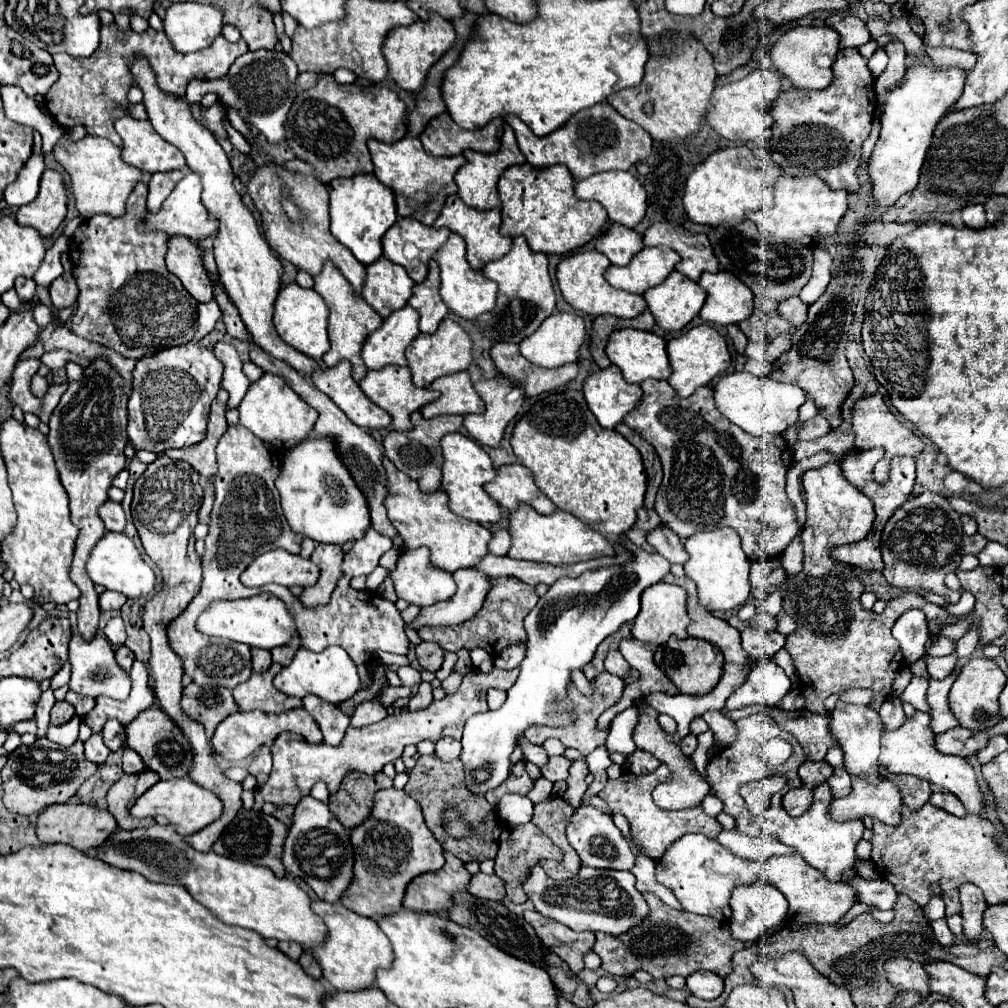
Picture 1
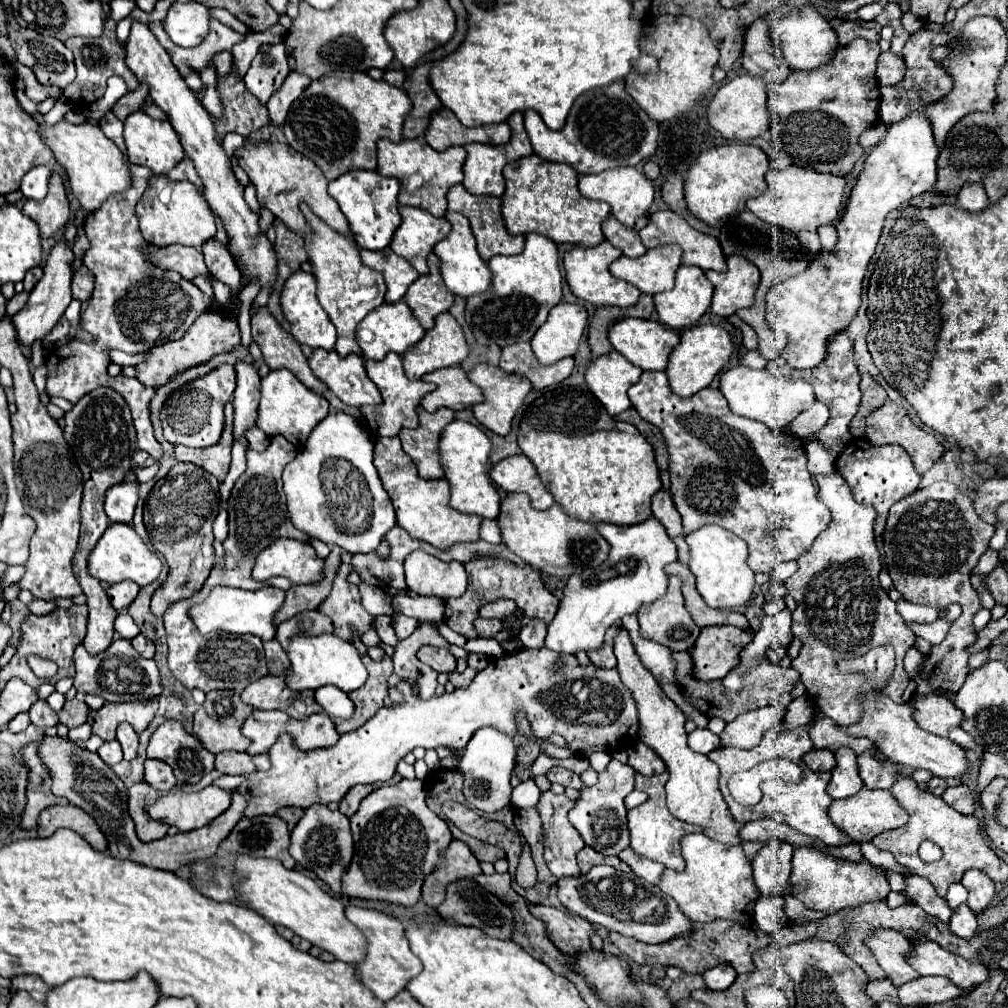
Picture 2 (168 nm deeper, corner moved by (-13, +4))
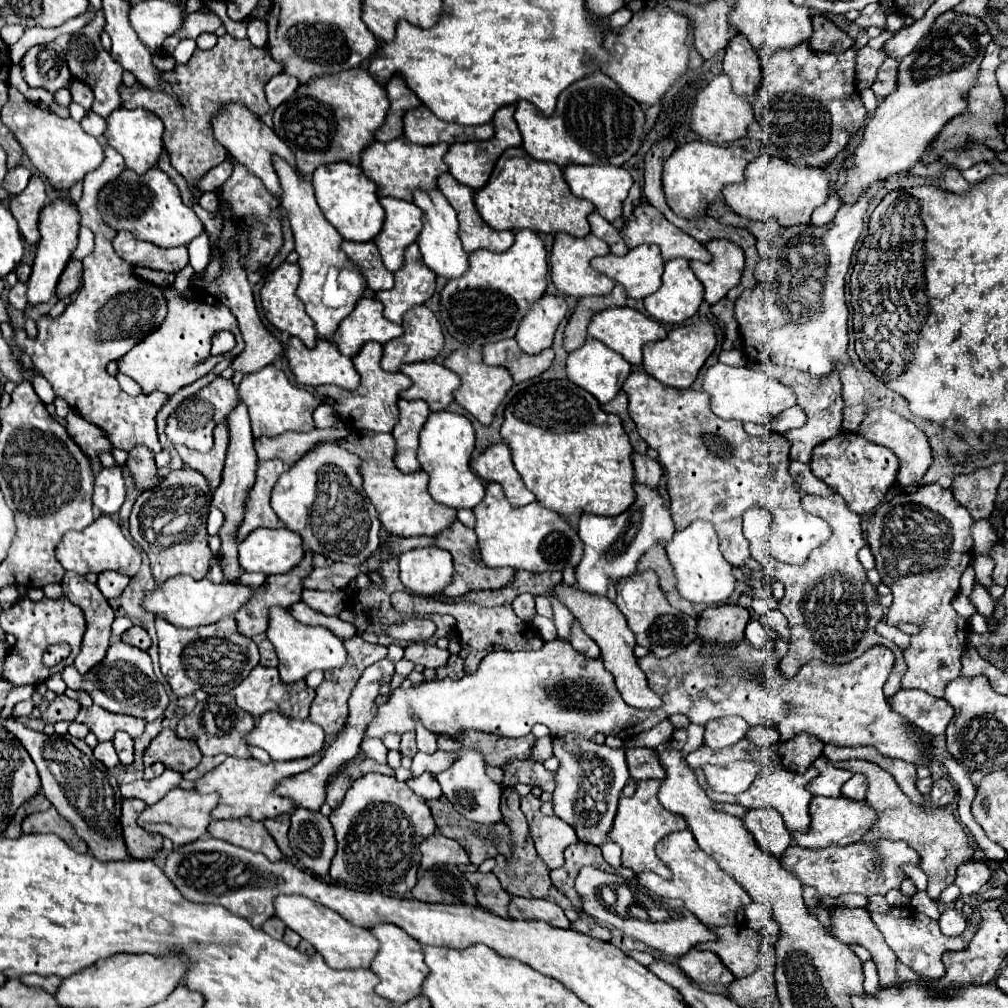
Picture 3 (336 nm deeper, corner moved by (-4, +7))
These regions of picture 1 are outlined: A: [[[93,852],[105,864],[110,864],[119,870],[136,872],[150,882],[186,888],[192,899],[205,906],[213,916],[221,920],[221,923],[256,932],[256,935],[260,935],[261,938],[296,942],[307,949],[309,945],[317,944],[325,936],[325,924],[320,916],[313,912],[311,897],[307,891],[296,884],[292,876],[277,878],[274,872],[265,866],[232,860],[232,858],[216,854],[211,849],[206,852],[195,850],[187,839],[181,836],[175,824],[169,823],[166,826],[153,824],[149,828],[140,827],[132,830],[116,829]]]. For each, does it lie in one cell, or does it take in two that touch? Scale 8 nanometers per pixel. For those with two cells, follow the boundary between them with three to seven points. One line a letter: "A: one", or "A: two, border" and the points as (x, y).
A: one

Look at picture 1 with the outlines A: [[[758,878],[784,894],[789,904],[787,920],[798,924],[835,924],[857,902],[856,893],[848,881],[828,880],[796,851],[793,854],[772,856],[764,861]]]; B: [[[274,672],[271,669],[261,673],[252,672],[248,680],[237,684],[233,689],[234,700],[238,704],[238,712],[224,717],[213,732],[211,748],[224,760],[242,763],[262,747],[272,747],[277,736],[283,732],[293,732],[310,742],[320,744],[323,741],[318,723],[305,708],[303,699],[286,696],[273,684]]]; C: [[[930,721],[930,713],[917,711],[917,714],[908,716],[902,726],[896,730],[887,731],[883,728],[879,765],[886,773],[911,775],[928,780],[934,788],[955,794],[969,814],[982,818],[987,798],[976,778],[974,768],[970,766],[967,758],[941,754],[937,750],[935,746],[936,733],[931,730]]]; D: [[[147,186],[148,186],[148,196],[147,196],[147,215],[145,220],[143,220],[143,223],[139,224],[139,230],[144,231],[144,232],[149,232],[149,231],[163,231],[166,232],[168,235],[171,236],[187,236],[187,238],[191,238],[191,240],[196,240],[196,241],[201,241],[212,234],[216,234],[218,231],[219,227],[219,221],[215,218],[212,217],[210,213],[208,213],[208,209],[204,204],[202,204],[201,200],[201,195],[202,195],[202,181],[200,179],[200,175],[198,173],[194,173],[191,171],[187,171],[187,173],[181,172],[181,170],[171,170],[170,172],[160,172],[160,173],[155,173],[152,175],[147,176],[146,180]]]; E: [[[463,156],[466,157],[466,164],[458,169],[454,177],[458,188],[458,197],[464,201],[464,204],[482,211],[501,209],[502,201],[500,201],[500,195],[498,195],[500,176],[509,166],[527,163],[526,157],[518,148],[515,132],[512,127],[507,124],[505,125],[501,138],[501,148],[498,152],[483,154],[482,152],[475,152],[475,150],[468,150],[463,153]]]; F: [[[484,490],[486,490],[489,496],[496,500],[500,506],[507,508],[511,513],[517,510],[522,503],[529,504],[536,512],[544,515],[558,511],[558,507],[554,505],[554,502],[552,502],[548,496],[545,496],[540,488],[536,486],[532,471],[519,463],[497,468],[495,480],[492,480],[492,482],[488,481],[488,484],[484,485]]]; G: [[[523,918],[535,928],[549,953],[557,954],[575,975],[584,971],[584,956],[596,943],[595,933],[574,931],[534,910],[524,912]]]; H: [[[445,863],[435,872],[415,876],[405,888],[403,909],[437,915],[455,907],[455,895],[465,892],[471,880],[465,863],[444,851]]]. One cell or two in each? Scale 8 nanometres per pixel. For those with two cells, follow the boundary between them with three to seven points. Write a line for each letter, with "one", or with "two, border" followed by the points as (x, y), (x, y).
A: one
B: two, border (302, 707), (295, 707), (279, 713), (261, 711), (256, 708), (248, 710), (239, 709)
C: one
D: two, border (185, 173), (165, 197), (159, 209), (155, 213), (147, 213)
E: one
F: one
G: one
H: one

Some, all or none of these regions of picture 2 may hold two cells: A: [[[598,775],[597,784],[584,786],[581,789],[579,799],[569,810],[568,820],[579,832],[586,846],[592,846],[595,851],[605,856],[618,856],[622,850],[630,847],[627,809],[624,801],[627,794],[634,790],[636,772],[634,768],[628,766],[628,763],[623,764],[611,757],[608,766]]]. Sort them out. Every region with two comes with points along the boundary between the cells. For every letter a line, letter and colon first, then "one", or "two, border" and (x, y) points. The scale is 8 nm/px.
A: one

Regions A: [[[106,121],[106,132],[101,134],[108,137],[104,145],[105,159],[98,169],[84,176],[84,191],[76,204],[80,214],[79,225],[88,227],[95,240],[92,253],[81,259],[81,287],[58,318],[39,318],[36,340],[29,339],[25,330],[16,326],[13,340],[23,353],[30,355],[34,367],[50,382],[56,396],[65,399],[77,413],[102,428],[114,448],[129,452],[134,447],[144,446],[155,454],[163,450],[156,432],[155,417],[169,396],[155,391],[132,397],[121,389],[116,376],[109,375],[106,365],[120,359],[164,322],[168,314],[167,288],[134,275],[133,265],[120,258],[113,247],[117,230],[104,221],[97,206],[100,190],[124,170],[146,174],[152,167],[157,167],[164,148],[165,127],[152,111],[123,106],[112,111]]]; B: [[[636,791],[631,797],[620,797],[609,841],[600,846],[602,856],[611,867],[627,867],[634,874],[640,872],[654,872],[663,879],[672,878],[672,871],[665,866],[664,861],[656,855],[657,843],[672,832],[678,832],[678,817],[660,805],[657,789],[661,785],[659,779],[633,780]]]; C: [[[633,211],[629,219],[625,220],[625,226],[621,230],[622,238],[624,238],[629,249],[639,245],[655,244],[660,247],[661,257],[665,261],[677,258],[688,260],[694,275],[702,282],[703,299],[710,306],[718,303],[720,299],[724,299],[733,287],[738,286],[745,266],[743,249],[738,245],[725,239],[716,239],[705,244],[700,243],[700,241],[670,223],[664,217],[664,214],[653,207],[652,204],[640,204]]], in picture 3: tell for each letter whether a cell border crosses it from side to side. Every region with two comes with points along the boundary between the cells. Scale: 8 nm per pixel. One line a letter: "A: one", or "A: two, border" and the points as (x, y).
A: two, border (105, 145), (111, 146), (123, 158), (127, 168)
B: two, border (609, 840), (613, 840), (618, 845), (622, 865)
C: two, border (705, 244), (711, 259), (707, 262), (690, 262)

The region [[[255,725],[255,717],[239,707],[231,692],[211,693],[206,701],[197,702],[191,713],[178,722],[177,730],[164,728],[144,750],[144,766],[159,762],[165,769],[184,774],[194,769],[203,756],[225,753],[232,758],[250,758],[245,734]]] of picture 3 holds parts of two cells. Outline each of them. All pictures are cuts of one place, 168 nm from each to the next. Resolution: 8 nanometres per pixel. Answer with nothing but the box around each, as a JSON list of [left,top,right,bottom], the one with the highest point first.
[[177,692,255,758],[144,728,203,774]]

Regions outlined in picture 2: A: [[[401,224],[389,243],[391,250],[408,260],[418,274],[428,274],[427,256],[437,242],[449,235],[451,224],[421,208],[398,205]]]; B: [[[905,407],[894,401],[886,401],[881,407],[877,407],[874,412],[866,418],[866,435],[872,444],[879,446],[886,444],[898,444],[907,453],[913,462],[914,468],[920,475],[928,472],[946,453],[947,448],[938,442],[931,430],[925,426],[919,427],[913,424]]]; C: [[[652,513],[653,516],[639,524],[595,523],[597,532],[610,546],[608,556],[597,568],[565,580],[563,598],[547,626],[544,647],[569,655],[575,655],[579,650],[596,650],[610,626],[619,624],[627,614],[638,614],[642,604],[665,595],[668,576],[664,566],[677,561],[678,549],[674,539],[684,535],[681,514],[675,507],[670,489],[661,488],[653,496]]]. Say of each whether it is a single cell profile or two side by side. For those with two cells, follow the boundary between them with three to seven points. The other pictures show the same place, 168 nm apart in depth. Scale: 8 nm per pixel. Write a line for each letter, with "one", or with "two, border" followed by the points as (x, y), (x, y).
A: one
B: one
C: two, border (653, 515), (663, 527), (673, 539)

